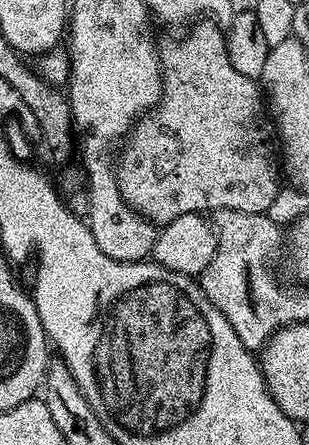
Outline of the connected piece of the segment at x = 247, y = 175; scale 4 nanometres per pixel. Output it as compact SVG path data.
M211 19L201 20L187 30L188 37L181 41L163 42L160 54L160 69L164 73L164 96L154 109L149 109L132 127L123 142L115 162L116 182L122 191L124 202L136 213L140 213L157 227L171 223L180 215L191 213L207 214L213 209L229 209L230 211L250 211L251 213L268 213L276 205L276 197L282 188L282 165L278 160L278 149L274 144L274 133L270 128L270 113L266 108L266 98L261 86L255 81L246 79L246 75L238 75L230 64L230 55L226 51L226 33L221 26Z

